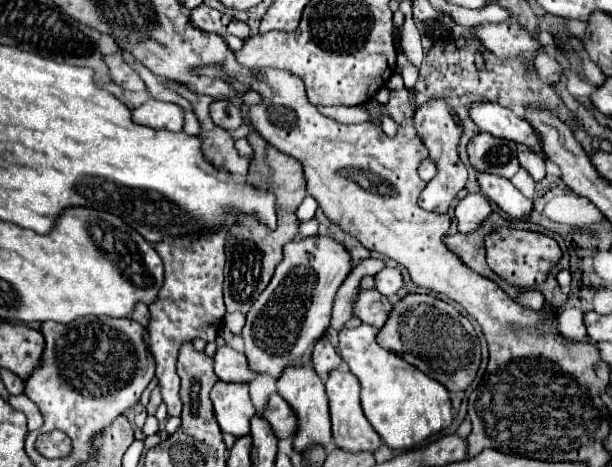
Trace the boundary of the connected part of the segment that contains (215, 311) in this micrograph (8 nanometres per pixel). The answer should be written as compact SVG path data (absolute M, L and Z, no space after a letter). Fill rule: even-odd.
M219 229L219 233L213 233L211 237L199 237L195 241L163 241L155 249L165 265L165 283L159 291L159 299L155 305L149 307L151 321L149 321L149 349L157 361L157 385L161 387L163 401L167 405L169 417L181 415L181 399L179 399L179 375L175 369L175 357L179 353L179 345L183 341L191 339L205 339L215 341L221 319L225 315L225 303L223 303L223 267L225 267L225 233L227 229Z

